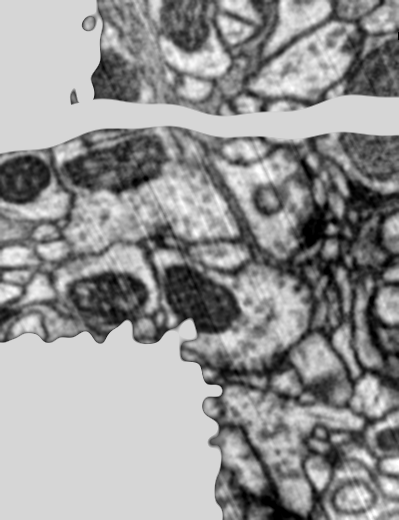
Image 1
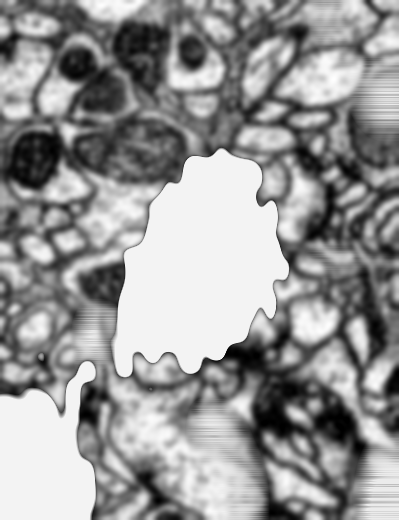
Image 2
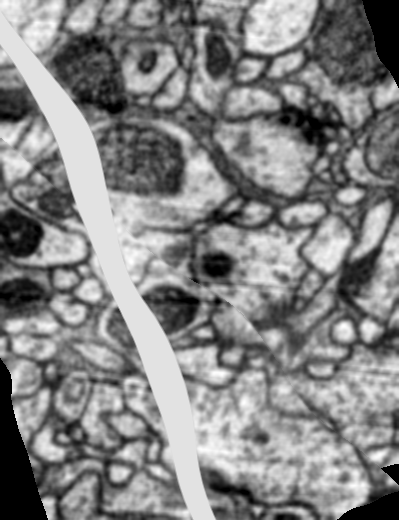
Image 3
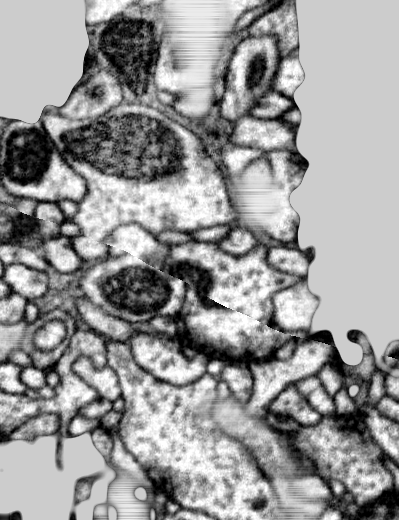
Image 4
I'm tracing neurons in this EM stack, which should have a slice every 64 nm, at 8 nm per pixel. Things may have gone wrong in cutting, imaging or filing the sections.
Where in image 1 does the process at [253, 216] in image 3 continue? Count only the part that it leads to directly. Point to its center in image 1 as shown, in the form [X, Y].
[226, 256]

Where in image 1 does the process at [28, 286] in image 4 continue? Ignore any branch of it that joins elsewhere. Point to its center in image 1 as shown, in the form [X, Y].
[20, 276]

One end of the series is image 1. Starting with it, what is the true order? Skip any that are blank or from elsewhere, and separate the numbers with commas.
1, 2, 4, 3

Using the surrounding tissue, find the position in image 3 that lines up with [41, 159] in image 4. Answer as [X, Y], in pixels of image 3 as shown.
[29, 231]

